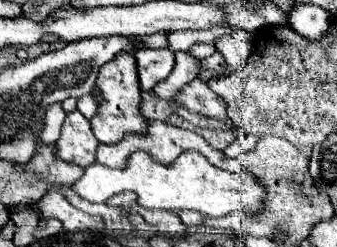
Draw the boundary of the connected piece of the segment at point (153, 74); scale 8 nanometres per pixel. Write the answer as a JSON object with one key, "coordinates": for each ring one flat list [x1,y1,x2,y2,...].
{"coordinates":[[138,49,136,63,144,91,150,91,158,81,164,81,176,65,170,49]]}

